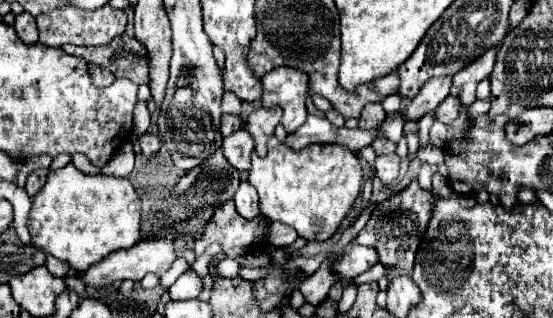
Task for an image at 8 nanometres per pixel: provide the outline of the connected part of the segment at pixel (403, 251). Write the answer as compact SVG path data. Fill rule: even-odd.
M417 179L411 181L411 185L401 191L397 197L387 199L385 203L379 203L367 221L367 225L357 235L359 245L373 245L381 257L381 263L399 269L403 273L411 273L415 253L419 249L419 243L423 239L423 233L427 229L427 221L431 219L431 205L435 203L435 197L431 191L423 191L417 183Z

